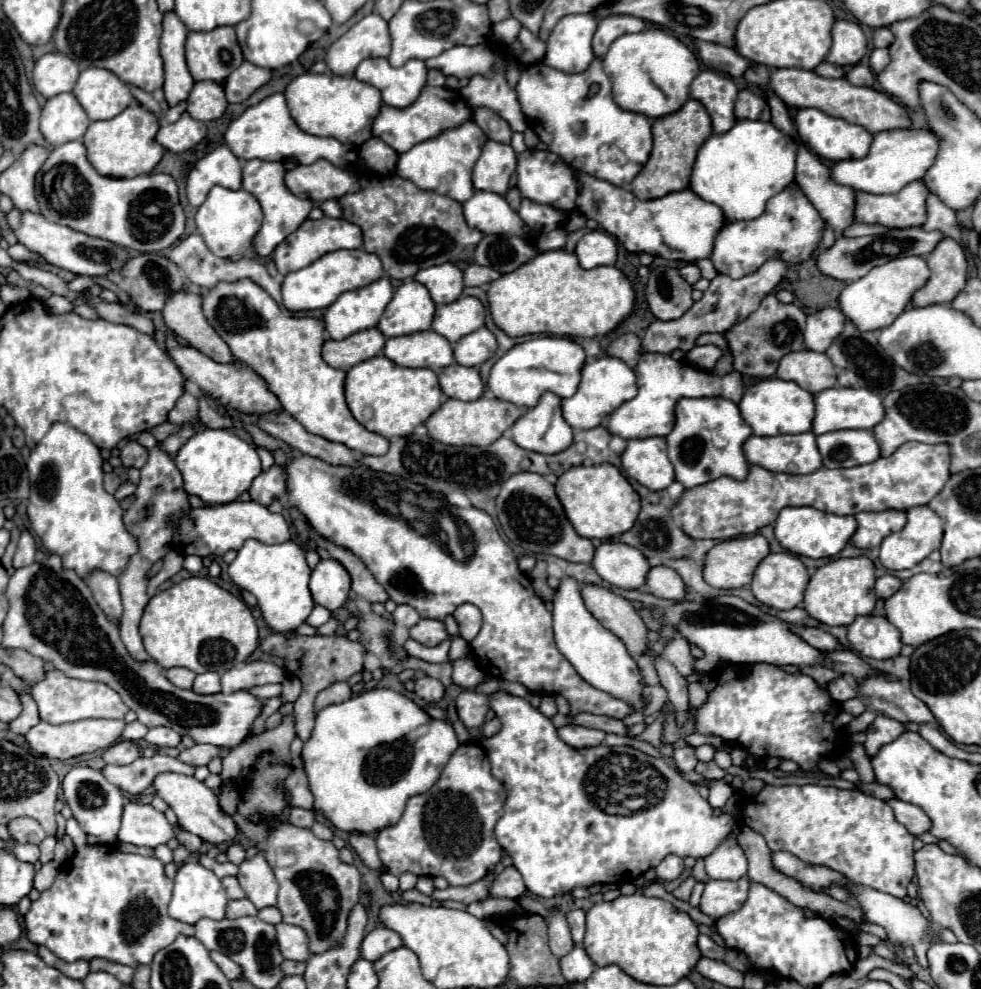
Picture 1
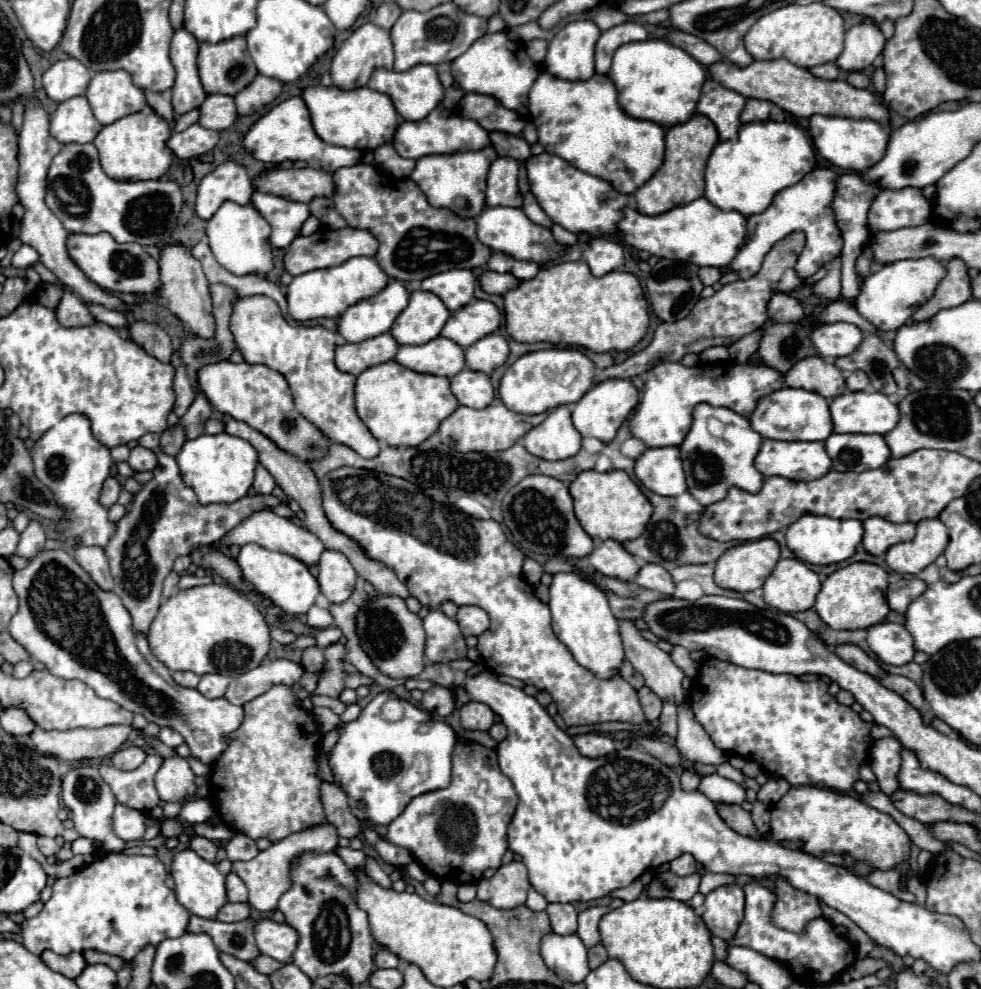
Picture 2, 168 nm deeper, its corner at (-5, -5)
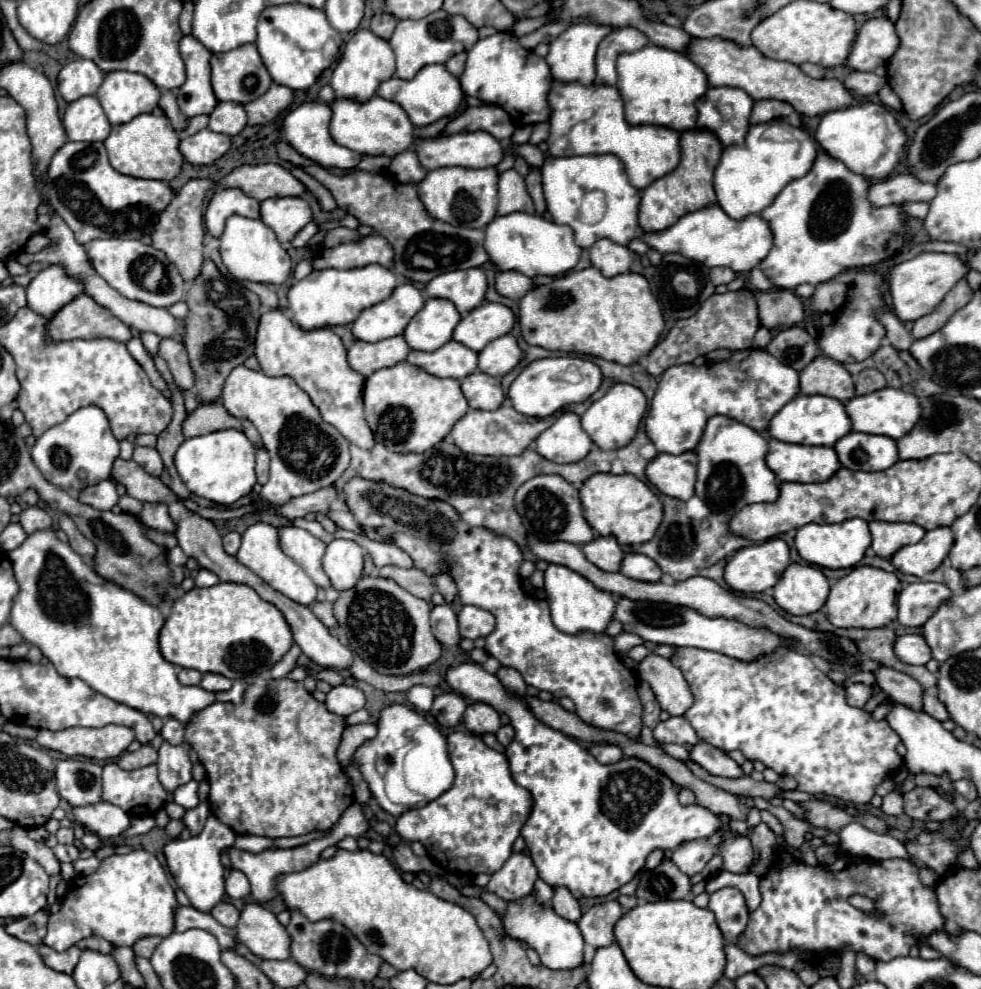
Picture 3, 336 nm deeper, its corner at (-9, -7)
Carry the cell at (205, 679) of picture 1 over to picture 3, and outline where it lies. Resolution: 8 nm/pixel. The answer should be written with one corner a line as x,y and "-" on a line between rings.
205,673
203,681
201,681
201,687
205,691
213,691
213,693
227,691
227,689
231,689
231,685
233,685
233,679
227,679
227,677
217,675
217,673

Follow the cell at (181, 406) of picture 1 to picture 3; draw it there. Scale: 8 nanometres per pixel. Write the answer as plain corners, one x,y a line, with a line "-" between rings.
161,339
159,353
167,361
177,389
189,391
193,387
193,371
189,367
189,357
183,343
177,339

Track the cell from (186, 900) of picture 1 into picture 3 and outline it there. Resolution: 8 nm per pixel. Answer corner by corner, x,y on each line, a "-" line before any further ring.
209,815
201,835
189,837
189,839
173,839
163,849
165,857
167,857
167,867
169,867
175,883
185,891
185,895
191,901
191,907
195,907
201,913
209,913
217,903
221,903
221,899
225,895
225,877
223,877
225,869
221,865
219,855
223,849
233,845
233,841
235,841
233,829
229,829
221,821
217,821
217,817

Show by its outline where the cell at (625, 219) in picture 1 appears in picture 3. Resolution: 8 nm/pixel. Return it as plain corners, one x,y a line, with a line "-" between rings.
717,203
683,215
677,223
663,231
641,231
637,239
663,255
679,253
697,263
707,261
707,267
731,267
735,273
749,273
749,269
757,267
765,253
769,253
771,245
769,227
765,221
761,221
759,215
749,215
737,221
731,219

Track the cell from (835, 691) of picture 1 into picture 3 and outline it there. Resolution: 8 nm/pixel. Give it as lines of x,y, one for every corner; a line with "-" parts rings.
853,683
847,687
847,703
851,707
863,707
865,701
871,697
871,687
863,683

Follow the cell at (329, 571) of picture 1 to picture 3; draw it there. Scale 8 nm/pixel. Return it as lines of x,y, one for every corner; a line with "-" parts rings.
335,539
327,545
323,569
331,579
333,589
337,589
339,593
353,589
363,573
363,555
363,547
359,547
355,541

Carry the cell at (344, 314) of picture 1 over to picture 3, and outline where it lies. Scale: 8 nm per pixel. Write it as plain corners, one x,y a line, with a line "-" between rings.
403,283
393,289
393,293
359,313
353,321
353,337
359,341
381,341
385,337
395,337
405,331
405,325
413,319
413,313
425,303
421,291
411,283

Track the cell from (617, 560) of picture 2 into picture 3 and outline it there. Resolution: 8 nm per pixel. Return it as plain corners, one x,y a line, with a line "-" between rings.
595,537
591,543
583,547
583,553
593,565
609,573
617,573
625,557
615,537

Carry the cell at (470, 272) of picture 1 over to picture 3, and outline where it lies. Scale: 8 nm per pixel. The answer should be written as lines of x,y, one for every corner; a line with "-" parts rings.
501,271
495,277
495,291
503,297
509,299
521,299
525,293
529,293
533,289
533,281
529,277
525,277
523,273
513,273
513,271

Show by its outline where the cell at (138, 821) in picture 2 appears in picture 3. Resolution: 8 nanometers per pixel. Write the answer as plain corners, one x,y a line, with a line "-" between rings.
105,801
97,803
97,805
77,807
77,809
73,809
73,817
77,823
83,823
91,833
97,833
101,839
119,837
133,823
129,813
125,813
121,807
105,803

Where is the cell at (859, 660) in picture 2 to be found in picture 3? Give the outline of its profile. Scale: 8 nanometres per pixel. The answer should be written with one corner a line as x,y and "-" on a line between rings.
879,665
873,671
873,675
877,679
879,689
885,691
889,699
893,699
897,703
903,703
903,705
907,705
911,709
923,709
921,707
923,687
913,677
897,671
897,669
885,667
885,665

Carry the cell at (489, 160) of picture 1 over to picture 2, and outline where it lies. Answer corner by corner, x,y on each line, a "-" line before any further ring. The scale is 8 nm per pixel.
499,157
491,163
489,179
487,179
487,205
509,205
509,207
521,207
523,195
517,187
517,173
519,165
515,159

